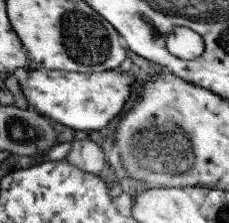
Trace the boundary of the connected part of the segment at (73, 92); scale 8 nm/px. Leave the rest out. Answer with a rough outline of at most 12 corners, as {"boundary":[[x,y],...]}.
{"boundary":[[27,70],[28,109],[67,128],[99,130],[134,79]]}

